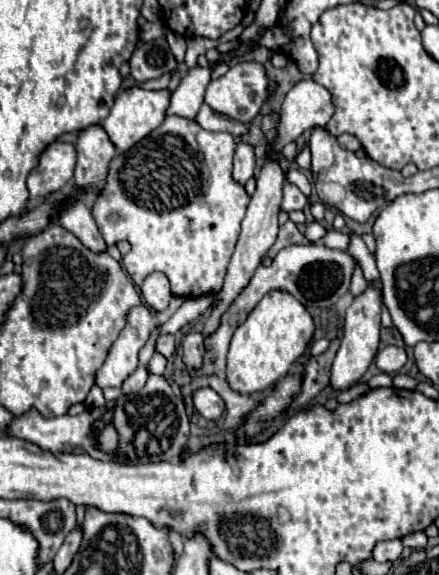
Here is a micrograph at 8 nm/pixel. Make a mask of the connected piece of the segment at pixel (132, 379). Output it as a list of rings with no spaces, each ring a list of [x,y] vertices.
[[[140,365],[122,385],[122,391],[124,393],[136,393],[138,389],[142,389],[142,385],[146,383],[146,377],[148,377],[148,369],[144,365]]]

